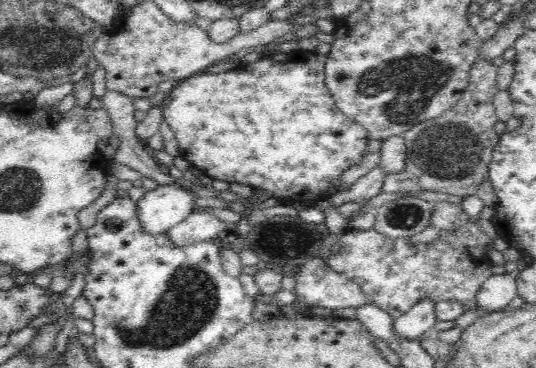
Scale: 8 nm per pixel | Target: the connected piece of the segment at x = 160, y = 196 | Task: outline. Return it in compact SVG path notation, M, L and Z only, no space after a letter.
M159 185L156 189L145 192L136 201L136 211L140 224L147 233L166 233L166 231L181 223L191 212L195 211L197 196L181 185Z

